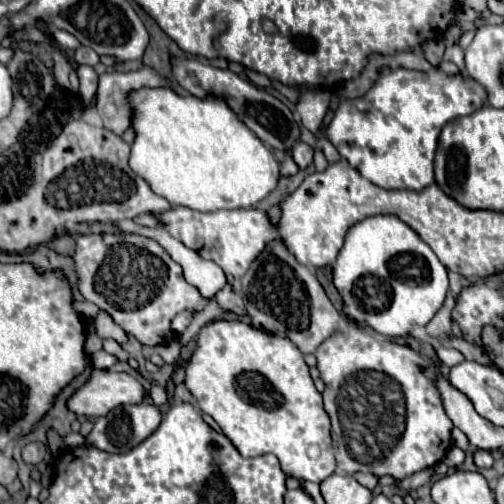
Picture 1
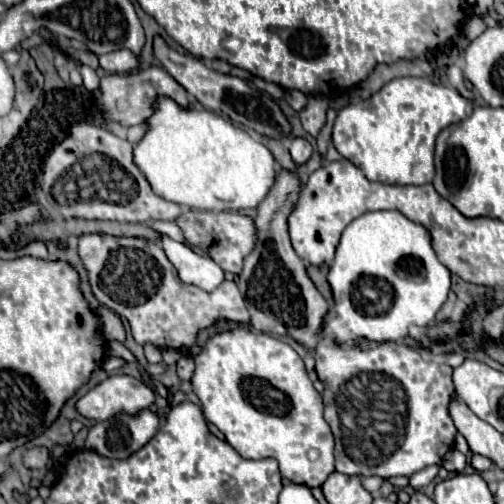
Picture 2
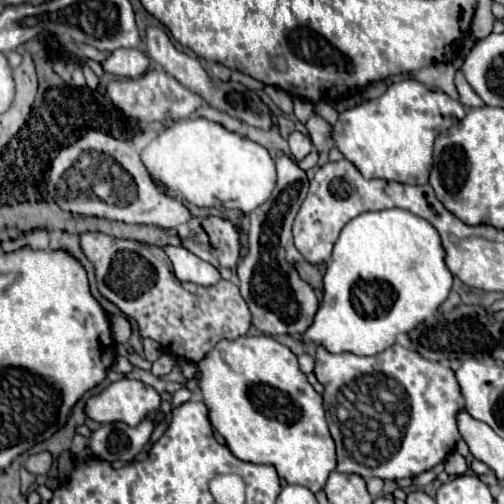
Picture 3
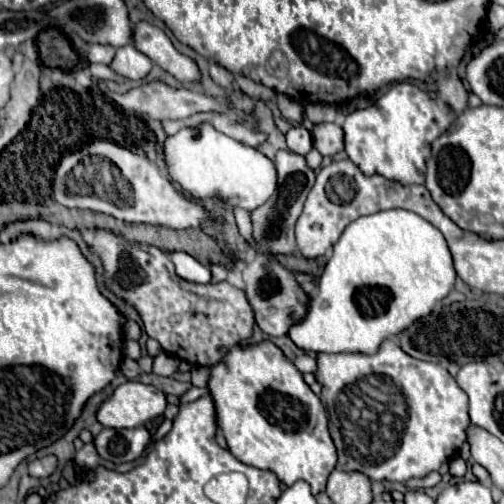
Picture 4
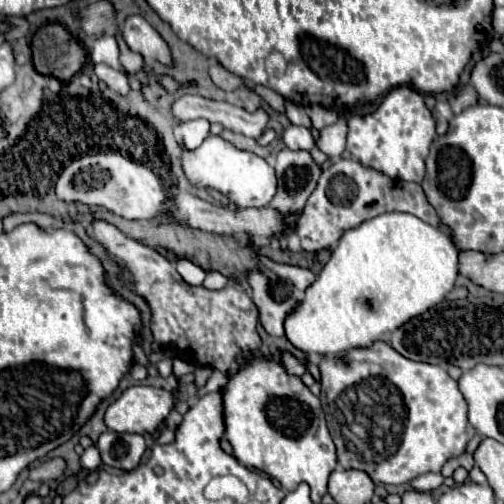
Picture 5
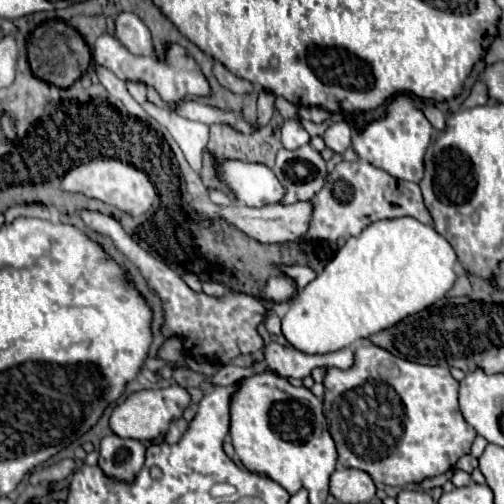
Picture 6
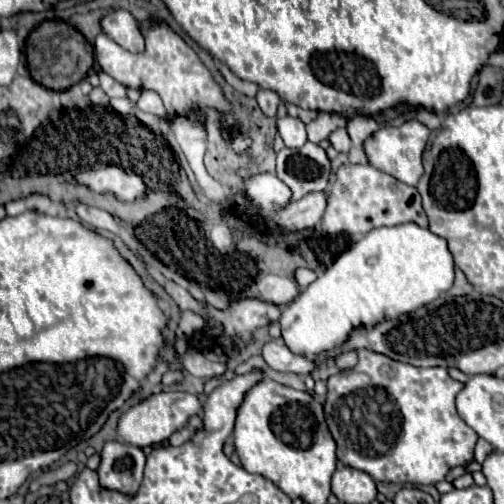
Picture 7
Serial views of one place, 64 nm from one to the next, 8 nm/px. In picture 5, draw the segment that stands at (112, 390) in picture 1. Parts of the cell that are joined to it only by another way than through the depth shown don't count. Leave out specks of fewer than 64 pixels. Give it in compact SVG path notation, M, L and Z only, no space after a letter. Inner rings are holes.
M130 386L104 414L104 424L114 432L154 432L174 408L174 394L152 386Z

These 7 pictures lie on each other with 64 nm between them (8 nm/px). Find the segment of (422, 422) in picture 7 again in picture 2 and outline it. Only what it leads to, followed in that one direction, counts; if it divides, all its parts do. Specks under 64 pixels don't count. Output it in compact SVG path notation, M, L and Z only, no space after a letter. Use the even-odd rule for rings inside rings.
M330 336L314 352L318 378L324 382L324 418L336 440L336 470L358 476L412 476L414 472L440 464L444 454L454 446L456 428L448 414L448 402L454 396L452 368L428 362L418 350L406 344L368 344L360 340L356 348L344 348Z

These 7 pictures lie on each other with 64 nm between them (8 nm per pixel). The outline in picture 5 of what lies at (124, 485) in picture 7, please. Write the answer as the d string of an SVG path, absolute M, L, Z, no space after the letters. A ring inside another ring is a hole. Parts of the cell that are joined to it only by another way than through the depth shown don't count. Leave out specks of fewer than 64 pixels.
M106 430L100 434L96 446L100 450L104 464L132 470L138 466L146 450L146 440L140 434L130 434L130 432L120 434L120 432Z

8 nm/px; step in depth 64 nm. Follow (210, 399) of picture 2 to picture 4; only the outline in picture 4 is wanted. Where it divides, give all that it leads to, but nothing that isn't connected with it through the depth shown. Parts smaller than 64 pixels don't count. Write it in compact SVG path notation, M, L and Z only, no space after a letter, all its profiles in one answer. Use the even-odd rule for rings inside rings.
M270 340L256 344L236 344L232 346L220 364L210 366L210 378L206 382L210 398L216 408L216 424L228 442L228 450L234 458L244 464L270 470L286 486L292 486L296 480L310 484L312 494L316 496L326 488L330 472L336 468L336 448L328 432L328 418L320 398L304 382L302 374L290 358Z

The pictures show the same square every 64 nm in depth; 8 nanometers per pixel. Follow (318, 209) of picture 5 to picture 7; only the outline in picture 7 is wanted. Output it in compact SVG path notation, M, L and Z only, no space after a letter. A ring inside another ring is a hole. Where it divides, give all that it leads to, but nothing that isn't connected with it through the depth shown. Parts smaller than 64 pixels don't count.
M342 164L336 172L336 180L326 188L326 210L320 220L320 232L324 234L348 234L360 238L378 226L396 226L404 222L416 222L428 226L420 194L414 186L408 186L370 164Z

